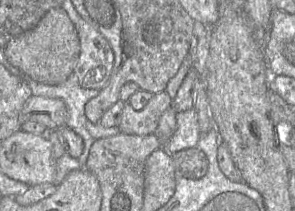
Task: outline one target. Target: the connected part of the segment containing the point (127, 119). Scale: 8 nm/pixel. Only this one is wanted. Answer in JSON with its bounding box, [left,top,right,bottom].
[118,91,173,136]

